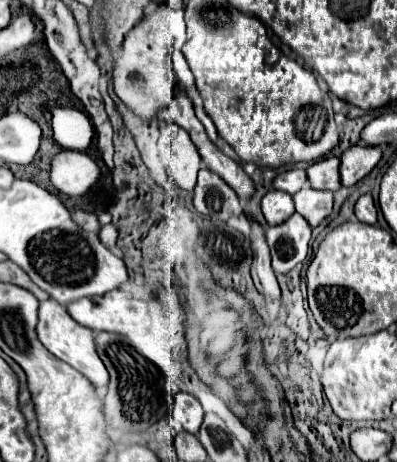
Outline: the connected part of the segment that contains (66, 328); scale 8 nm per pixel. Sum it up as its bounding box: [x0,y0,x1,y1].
[38,299,108,397]

